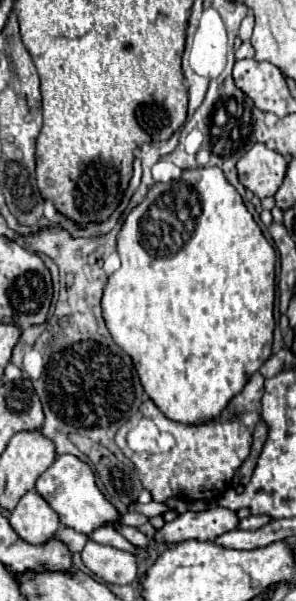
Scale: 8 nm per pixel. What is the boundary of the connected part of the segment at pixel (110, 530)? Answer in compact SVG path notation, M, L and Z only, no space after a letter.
M98 527L98 529L94 529L88 537L90 537L92 541L96 541L96 543L104 543L104 545L112 545L112 547L130 551L130 553L134 553L136 557L146 557L146 555L148 555L144 549L136 549L130 541L126 541L114 527Z

